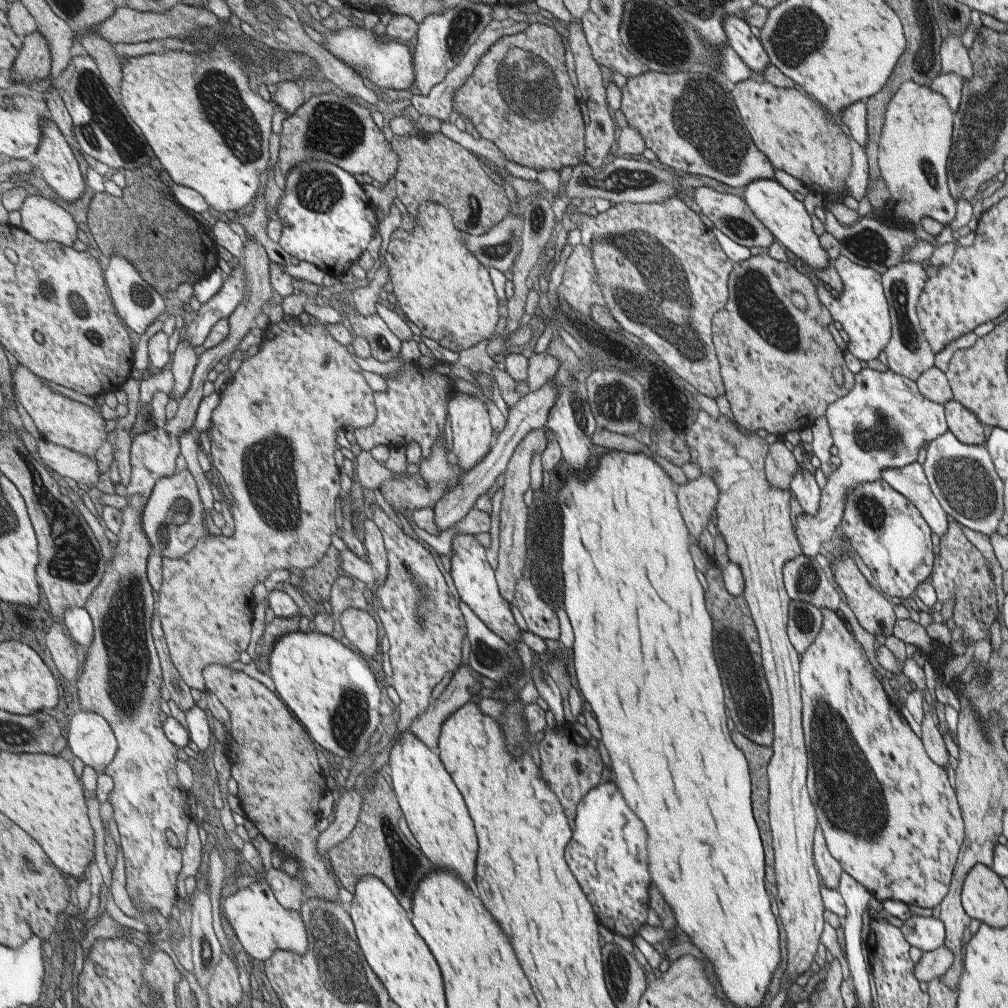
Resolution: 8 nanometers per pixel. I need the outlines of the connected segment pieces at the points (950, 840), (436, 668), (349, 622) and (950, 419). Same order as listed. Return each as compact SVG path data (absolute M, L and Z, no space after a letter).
M826 607L820 608L820 613L822 614L822 624L819 633L801 655L799 675L802 731L805 734L805 744L809 744L809 760L807 760L807 764L813 764L813 768L817 768L817 784L813 784L811 792L809 792L811 800L813 800L815 814L817 814L817 824L820 825L830 855L840 864L842 872L846 872L859 884L862 884L878 901L899 900L905 904L919 906L919 908L931 909L943 902L944 896L947 894L953 865L964 839L964 824L960 808L957 808L958 800L955 800L953 788L947 782L947 774L943 772L943 768L935 766L935 763L923 750L921 740L909 730L910 726L907 726L907 722L903 722L897 708L891 706L891 702L887 700L879 680L873 676L873 668L871 668L865 652L861 650L861 645L849 632L846 623L835 615L835 611L831 611Z
M369 504L371 522L377 526L387 554L387 572L381 585L373 593L375 600L374 616L381 621L383 632L389 642L388 657L392 668L390 684L399 697L399 704L395 706L398 714L396 730L387 746L392 746L399 732L405 732L412 723L412 718L417 718L425 712L432 701L431 690L442 676L448 672L453 674L460 665L461 640L465 638L465 619L460 613L458 602L452 600L441 572L427 550L414 539L403 534L386 515L378 508L377 504Z
M348 608L342 612L340 625L344 636L359 652L369 656L377 652L377 626L375 619L366 611Z
M951 399L944 404L944 417L949 432L965 444L981 445L986 440L977 417L962 404Z

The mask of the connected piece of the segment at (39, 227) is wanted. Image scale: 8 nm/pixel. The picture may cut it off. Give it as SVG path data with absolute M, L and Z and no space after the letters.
M40 194L27 196L22 208L22 228L37 240L62 242L73 246L77 240L77 224L73 216L53 200Z

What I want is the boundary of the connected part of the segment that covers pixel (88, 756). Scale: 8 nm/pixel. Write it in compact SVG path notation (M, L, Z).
M83 710L71 720L69 746L87 766L103 773L118 751L118 738L110 722L96 712Z

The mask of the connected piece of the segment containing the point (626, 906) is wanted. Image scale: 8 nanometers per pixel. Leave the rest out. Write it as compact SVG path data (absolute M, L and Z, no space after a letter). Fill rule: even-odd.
M613 782L598 784L576 804L576 815L574 818L573 836L569 844L565 846L565 862L569 864L569 870L577 878L579 886L589 900L597 922L604 925L607 930L621 936L635 936L638 930L647 920L647 888L651 884L651 878L647 874L647 852L645 852L645 840L647 832L639 818L627 808L623 802L621 792Z

